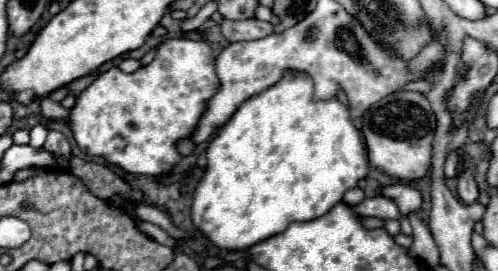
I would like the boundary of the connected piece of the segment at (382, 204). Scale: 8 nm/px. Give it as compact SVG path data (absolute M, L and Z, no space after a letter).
M378 195L378 197L370 197L370 199L364 199L360 205L352 207L356 213L360 213L362 217L380 217L380 219L396 219L400 221L400 227L402 227L402 233L410 235L412 233L412 227L410 227L410 221L406 215L400 213L400 209L396 207L394 201Z

